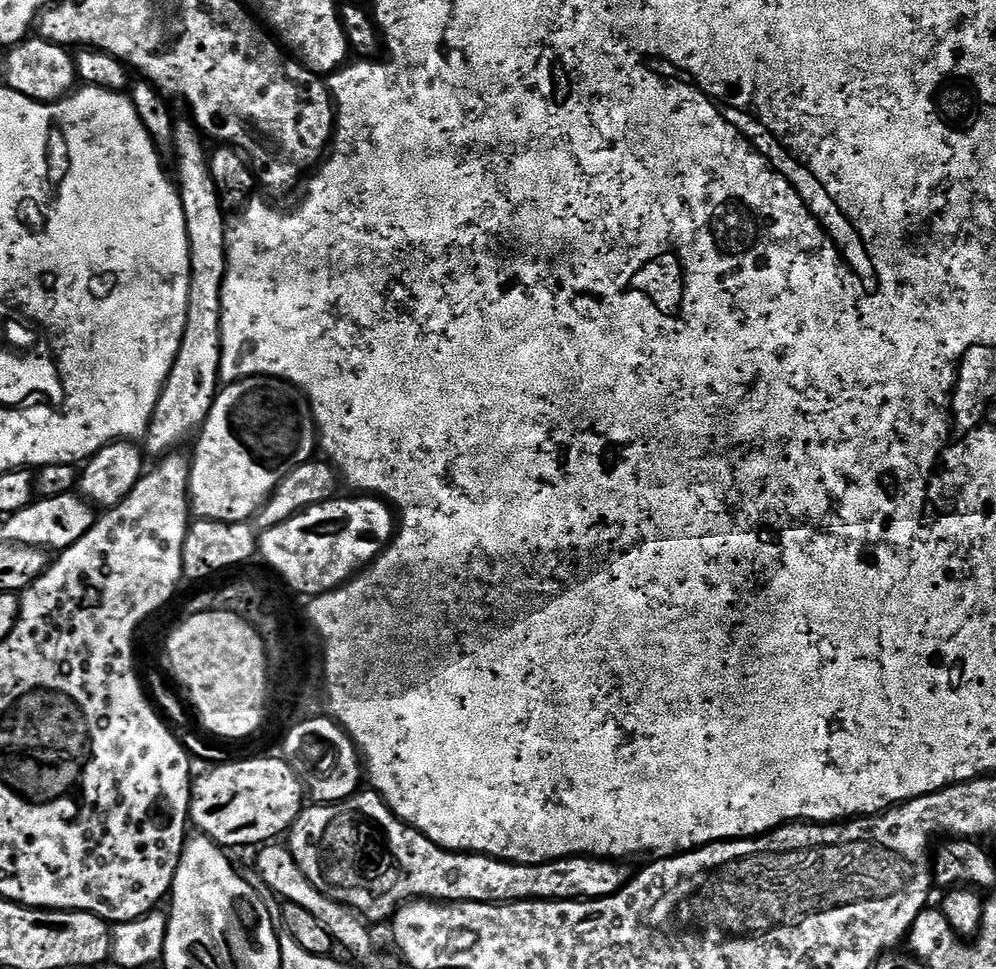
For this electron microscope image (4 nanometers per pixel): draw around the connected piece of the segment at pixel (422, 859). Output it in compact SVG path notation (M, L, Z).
M361 790L337 804L312 804L305 807L287 833L286 847L302 874L306 874L314 887L322 890L322 894L361 913L368 922L387 921L400 905L410 900L435 900L450 904L459 900L510 904L514 899L512 861L495 860L492 856L479 856L476 852L448 852L439 848L418 829L399 820L375 790Z

